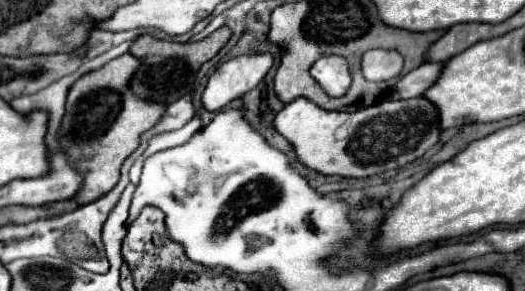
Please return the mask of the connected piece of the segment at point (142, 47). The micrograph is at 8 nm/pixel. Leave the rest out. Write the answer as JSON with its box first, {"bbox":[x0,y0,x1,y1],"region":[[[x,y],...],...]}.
{"bbox":[129,26,231,106],"region":[[[225,26],[215,30],[213,34],[209,34],[207,38],[203,38],[199,42],[185,42],[185,44],[177,44],[177,42],[169,42],[169,40],[157,40],[149,34],[139,36],[131,44],[131,50],[129,50],[129,54],[139,58],[139,62],[141,62],[137,72],[131,78],[131,90],[143,100],[169,106],[173,100],[179,100],[181,96],[185,96],[187,92],[193,90],[197,70],[201,68],[203,62],[211,60],[225,46],[229,36],[231,36],[231,32]]]}

